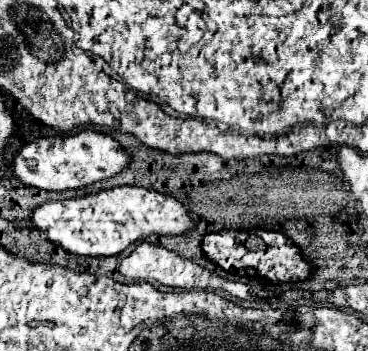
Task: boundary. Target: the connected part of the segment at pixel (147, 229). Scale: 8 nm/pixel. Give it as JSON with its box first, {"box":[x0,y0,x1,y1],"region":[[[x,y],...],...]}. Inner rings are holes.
{"box":[32,187,196,255],"region":[[[116,187],[96,195],[48,201],[32,211],[32,221],[50,241],[78,255],[118,255],[134,241],[148,235],[184,235],[196,229],[196,221],[174,197],[144,187]]]}

